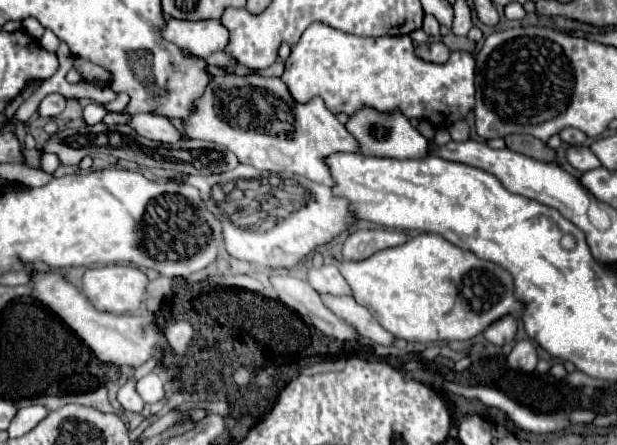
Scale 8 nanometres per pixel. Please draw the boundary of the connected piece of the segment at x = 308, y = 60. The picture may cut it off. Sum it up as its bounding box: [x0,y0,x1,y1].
[281,22,475,130]

